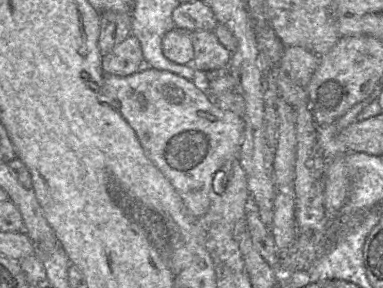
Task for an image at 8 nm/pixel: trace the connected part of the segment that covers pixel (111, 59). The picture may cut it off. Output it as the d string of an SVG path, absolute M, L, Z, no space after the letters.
M129 35L123 42L102 57L104 75L129 76L144 68L144 58L139 40Z

